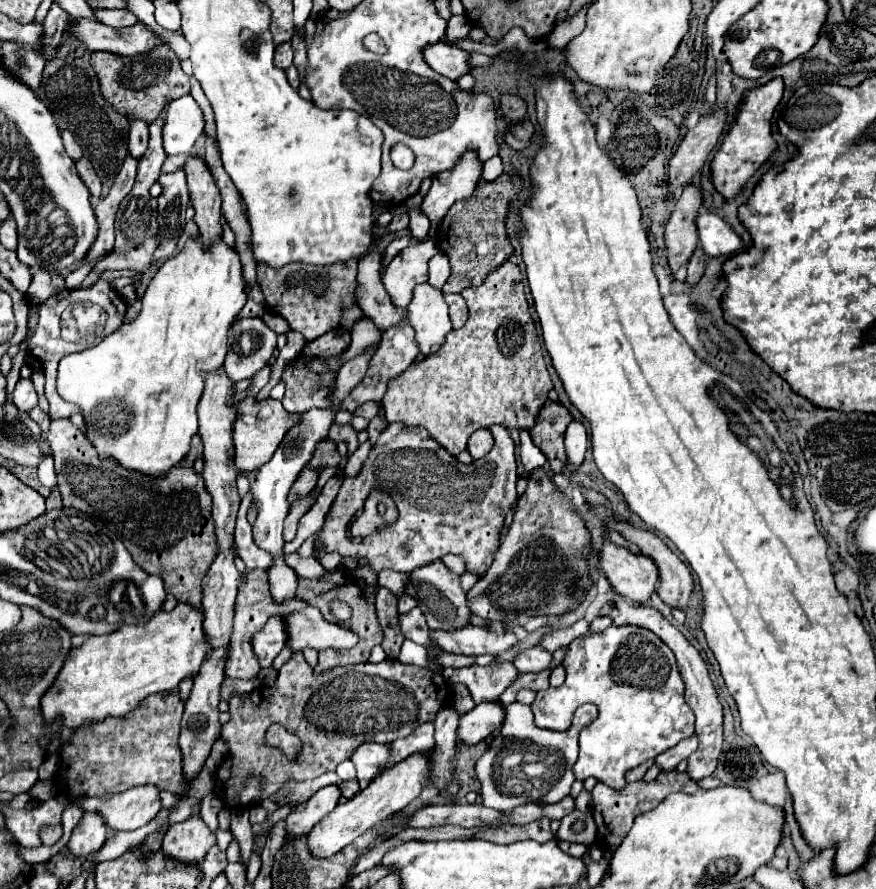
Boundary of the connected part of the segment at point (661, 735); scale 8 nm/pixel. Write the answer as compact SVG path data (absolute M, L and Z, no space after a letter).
M610 625L602 633L582 635L570 643L562 665L566 669L566 681L556 689L538 691L532 703L532 711L538 727L566 731L572 723L574 711L580 705L598 705L598 717L588 727L584 727L584 731L580 731L580 755L574 765L576 779L596 777L604 785L620 791L628 785L628 769L660 755L662 751L674 747L680 739L694 733L694 715L692 709L684 703L684 683L678 673L674 653L652 631L634 625Z

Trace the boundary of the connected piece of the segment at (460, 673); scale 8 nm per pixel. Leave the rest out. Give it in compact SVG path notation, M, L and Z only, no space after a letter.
M492 663L488 667L472 665L468 669L446 667L442 675L450 685L464 683L472 693L474 703L480 703L486 699L498 699L512 685L512 681L518 679L520 671L512 663Z

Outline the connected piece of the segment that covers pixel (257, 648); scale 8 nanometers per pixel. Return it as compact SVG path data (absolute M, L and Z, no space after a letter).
M274 615L268 619L262 631L254 635L254 655L260 667L270 667L274 657L286 647L288 629L282 615Z

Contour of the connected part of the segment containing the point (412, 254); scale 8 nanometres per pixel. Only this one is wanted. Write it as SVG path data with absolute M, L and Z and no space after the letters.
M422 241L412 243L390 261L382 283L398 307L406 307L412 299L412 289L418 283L428 281L428 261L434 255L434 245L430 241Z

